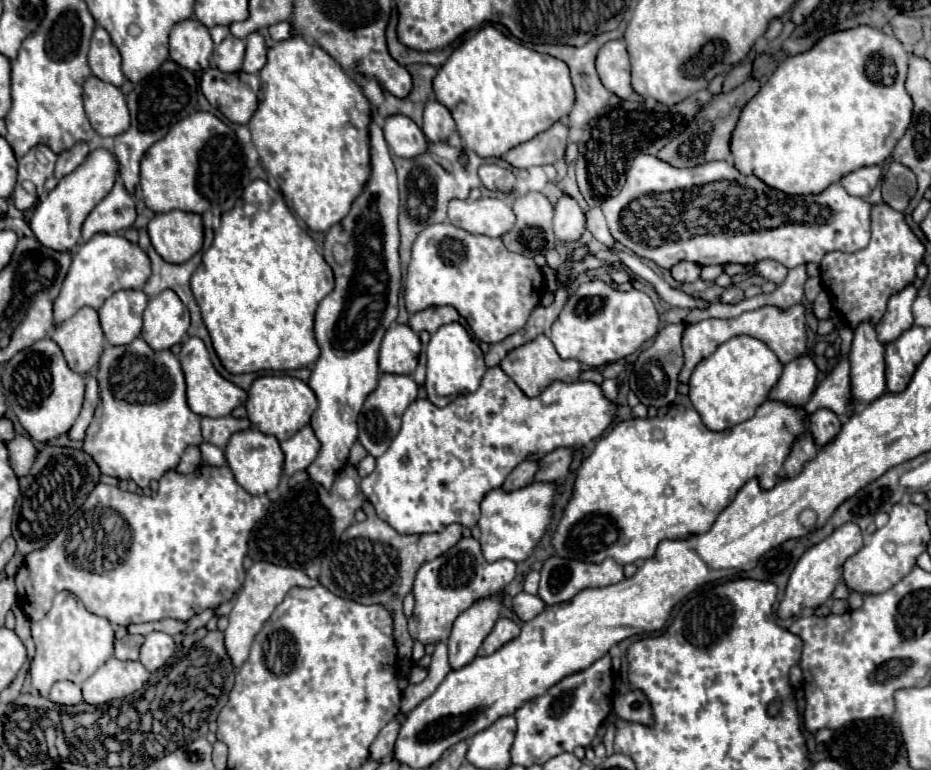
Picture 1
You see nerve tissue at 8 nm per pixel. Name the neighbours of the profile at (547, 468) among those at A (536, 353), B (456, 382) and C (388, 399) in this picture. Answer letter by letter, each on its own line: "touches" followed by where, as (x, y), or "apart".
A: apart
B: apart
C: apart

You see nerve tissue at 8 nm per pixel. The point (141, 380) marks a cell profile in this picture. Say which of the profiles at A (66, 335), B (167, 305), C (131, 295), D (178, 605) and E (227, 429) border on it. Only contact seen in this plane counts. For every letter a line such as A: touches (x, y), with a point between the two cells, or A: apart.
A: touches (100, 356)
B: touches (151, 347)
C: touches (123, 344)
D: touches (166, 472)
E: touches (200, 429)

